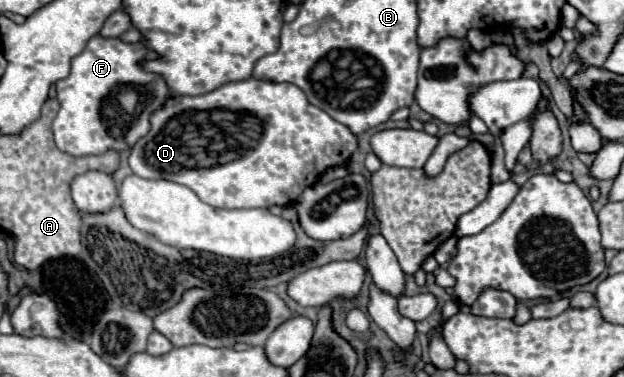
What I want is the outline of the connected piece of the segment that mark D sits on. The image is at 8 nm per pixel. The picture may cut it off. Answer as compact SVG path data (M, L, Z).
M247 78L247 80L237 80L231 84L223 84L223 88L215 88L215 92L205 92L203 96L175 96L171 94L163 108L155 110L151 116L151 128L147 132L147 136L139 138L129 152L129 166L133 170L133 174L141 176L141 178L163 178L163 180L173 180L177 184L189 186L205 204L211 204L215 208L269 208L273 204L277 206L289 206L293 204L299 194L317 182L317 178L331 166L349 166L351 164L351 156L357 150L357 136L343 124L339 124L337 120L333 120L327 112L323 112L321 108L315 108L313 104L307 102L307 98L303 96L301 88L295 88L295 84L279 84L279 82L269 82L269 80L257 80L257 78Z

